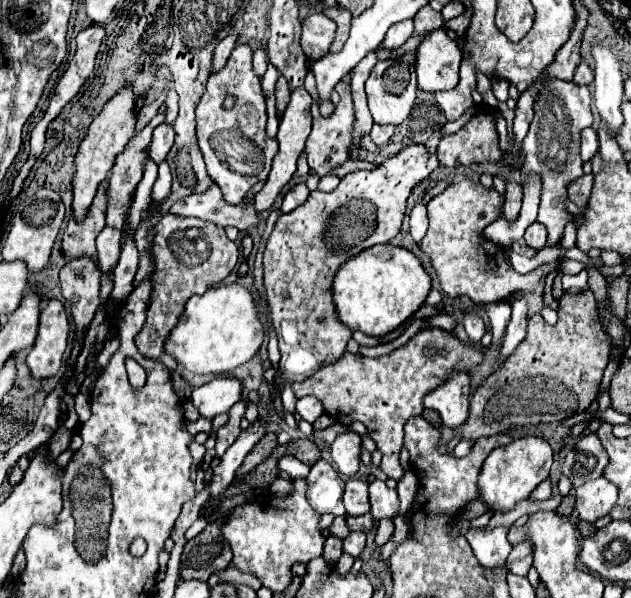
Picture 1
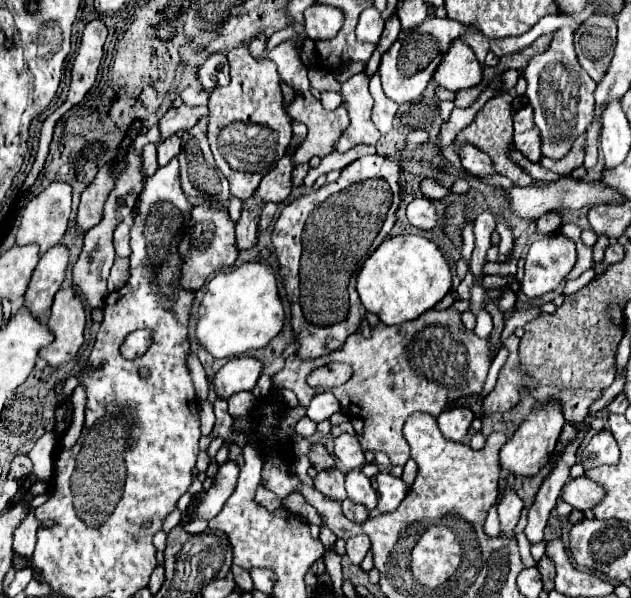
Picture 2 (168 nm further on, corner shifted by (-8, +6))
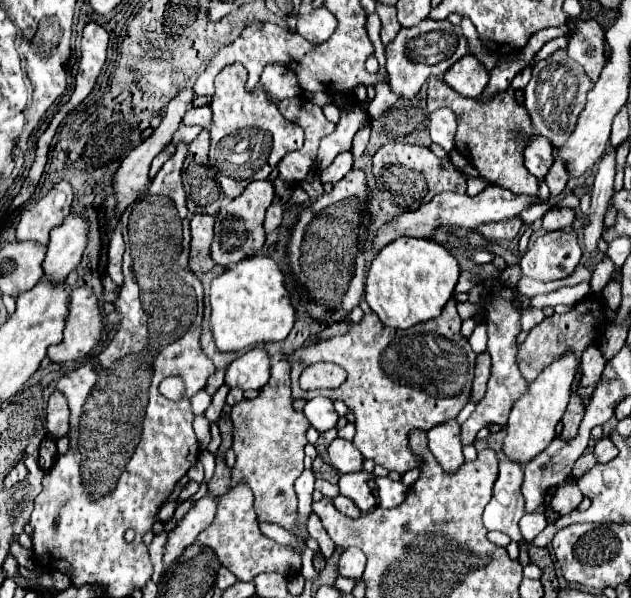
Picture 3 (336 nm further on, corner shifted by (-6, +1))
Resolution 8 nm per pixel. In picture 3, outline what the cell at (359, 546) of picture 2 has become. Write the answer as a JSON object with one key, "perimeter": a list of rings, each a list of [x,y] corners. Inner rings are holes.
{"perimeter":[[[346,549],[342,555],[340,555],[340,561],[338,561],[338,575],[340,577],[348,577],[352,581],[362,581],[362,571],[364,571],[364,565],[366,565],[366,557],[360,549]]]}

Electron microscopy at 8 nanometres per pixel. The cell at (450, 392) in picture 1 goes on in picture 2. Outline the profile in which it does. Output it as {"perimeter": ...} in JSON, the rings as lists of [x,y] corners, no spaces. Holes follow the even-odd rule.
{"perimeter":[[[454,408],[454,410],[446,410],[438,416],[438,426],[448,440],[464,442],[464,436],[466,436],[472,420],[474,420],[474,412],[470,408]]]}

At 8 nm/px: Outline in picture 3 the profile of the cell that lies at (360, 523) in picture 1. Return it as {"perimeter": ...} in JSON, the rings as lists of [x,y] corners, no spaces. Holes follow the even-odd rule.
{"perimeter":[[[338,495],[338,497],[334,497],[332,499],[334,501],[334,505],[340,509],[340,513],[344,513],[344,515],[348,515],[348,517],[360,517],[360,509],[354,505],[354,501],[350,501],[348,497],[344,497],[344,495]]]}

